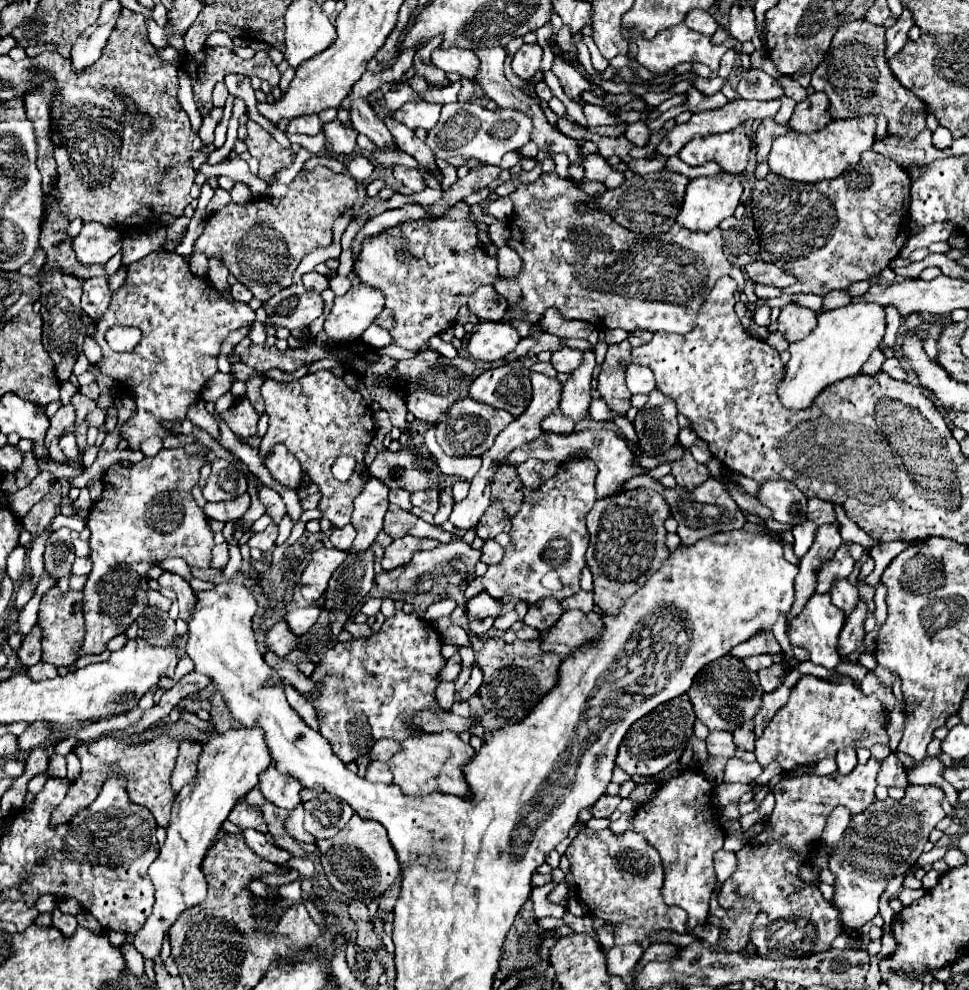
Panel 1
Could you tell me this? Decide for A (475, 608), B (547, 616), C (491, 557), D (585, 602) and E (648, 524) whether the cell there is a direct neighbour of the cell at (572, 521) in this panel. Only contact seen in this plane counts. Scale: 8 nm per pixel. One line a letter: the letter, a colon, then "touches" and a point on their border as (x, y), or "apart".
A: touches (489, 594)
B: touches (546, 598)
C: touches (501, 560)
D: touches (570, 595)
E: touches (588, 532)

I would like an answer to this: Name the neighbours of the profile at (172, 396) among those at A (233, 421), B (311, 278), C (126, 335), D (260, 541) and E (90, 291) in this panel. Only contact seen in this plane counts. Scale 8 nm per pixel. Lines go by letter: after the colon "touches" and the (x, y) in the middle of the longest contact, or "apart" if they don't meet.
A: apart
B: apart
C: touches (123, 326)
D: apart
E: touches (106, 309)

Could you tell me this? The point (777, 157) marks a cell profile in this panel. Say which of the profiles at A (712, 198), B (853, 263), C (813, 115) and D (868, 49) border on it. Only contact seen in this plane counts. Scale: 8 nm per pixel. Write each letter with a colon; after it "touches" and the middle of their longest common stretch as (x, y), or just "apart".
A: apart
B: touches (821, 180)
C: touches (809, 133)
D: touches (854, 116)

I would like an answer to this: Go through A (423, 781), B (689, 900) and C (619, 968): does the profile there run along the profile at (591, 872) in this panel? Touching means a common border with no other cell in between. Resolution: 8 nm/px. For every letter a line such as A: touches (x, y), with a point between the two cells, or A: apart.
A: apart
B: touches (664, 876)
C: touches (630, 943)

